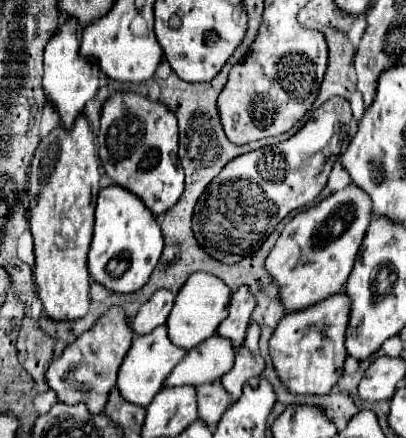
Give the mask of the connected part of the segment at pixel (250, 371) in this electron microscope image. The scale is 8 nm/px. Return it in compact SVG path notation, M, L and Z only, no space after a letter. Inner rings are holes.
M252 323L248 327L244 345L236 351L234 367L220 379L222 387L230 393L234 401L240 399L244 383L252 377L260 377L264 371L264 359L260 357L260 351L258 351L258 337L260 337L260 327Z

